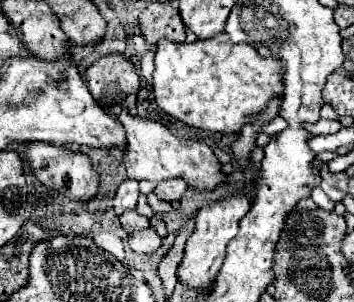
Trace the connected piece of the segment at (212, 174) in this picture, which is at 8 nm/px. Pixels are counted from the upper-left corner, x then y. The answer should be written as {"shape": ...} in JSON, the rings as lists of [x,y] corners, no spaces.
{"shape":[[[127,110],[117,116],[127,132],[127,144],[123,148],[123,164],[127,168],[127,176],[135,180],[151,180],[161,182],[169,178],[183,178],[189,186],[211,190],[217,184],[225,182],[225,176],[221,174],[221,164],[217,162],[213,150],[201,142],[201,140],[185,140],[175,136],[167,126],[131,116]]]}

